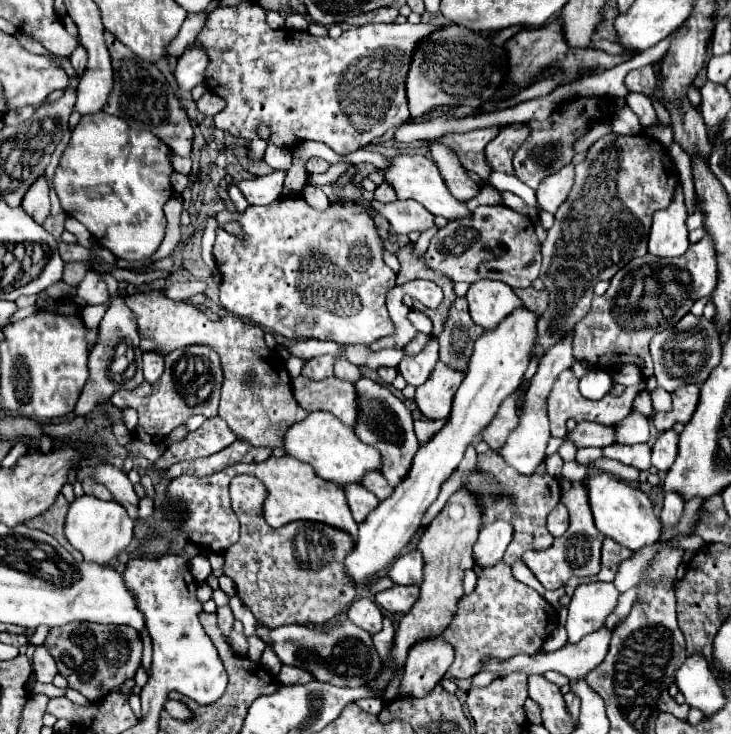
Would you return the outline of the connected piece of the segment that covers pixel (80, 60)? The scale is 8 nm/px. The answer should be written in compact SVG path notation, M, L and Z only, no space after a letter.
M78 46L78 50L74 50L72 54L70 54L70 62L72 62L72 66L76 68L76 72L78 72L78 76L86 70L86 62L88 62L88 50L86 48L82 48L82 46Z

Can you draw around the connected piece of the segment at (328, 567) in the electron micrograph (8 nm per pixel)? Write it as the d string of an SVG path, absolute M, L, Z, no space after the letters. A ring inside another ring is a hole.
M238 476L230 484L232 508L240 520L240 540L224 554L224 574L236 584L236 596L268 628L282 624L322 624L340 614L356 598L354 584L344 572L344 554L354 546L348 532L322 522L290 522L282 528L266 524L262 514L238 510L238 484L256 484L252 476Z

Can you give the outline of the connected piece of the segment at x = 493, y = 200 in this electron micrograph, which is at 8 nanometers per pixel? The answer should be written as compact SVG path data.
M484 185L474 198L470 198L470 200L464 202L464 204L466 204L466 208L474 210L474 208L482 205L498 205L500 204L500 198L498 198L498 192L496 192L492 186Z

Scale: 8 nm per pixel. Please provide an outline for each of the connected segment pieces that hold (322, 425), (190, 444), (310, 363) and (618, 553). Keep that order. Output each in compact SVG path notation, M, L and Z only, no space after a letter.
M322 410L310 412L304 420L288 426L288 430L284 432L284 438L282 438L282 448L292 458L310 464L320 478L336 482L336 484L360 482L362 474L366 470L380 468L378 450L374 446L360 442L350 426L338 422L338 418L334 418L334 414L322 412Z
M208 418L198 430L190 432L182 442L170 444L166 452L154 462L158 470L166 470L168 466L182 462L182 460L196 460L210 454L220 452L222 448L230 446L234 442L234 432L228 428L228 424L220 418Z
M332 356L310 358L310 360L306 360L306 364L302 368L302 376L312 378L312 380L328 378L328 376L332 376L332 364L334 364L334 358Z
M606 538L604 546L602 546L602 570L600 570L594 578L590 578L590 580L612 582L612 580L614 580L614 574L616 574L616 570L618 570L618 564L620 564L622 560L630 558L630 556L632 556L630 550L626 550L624 546L618 546L618 542Z

